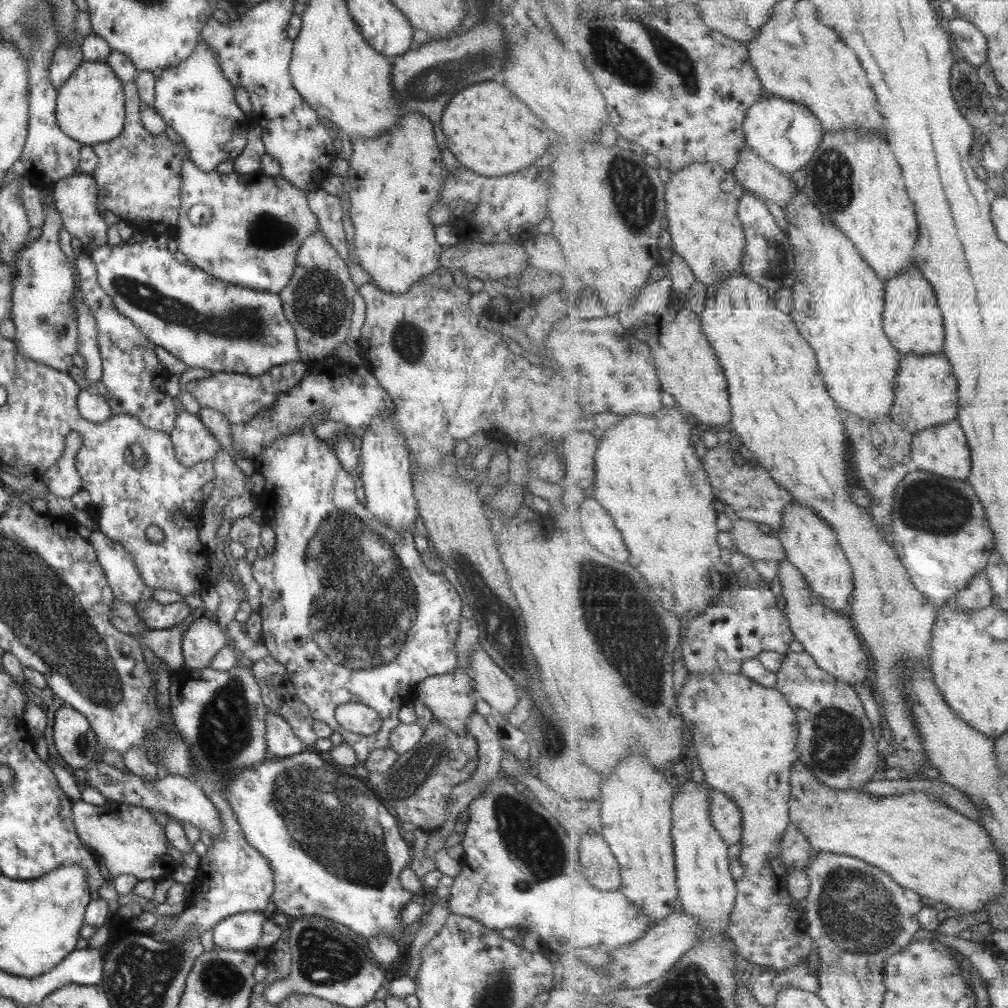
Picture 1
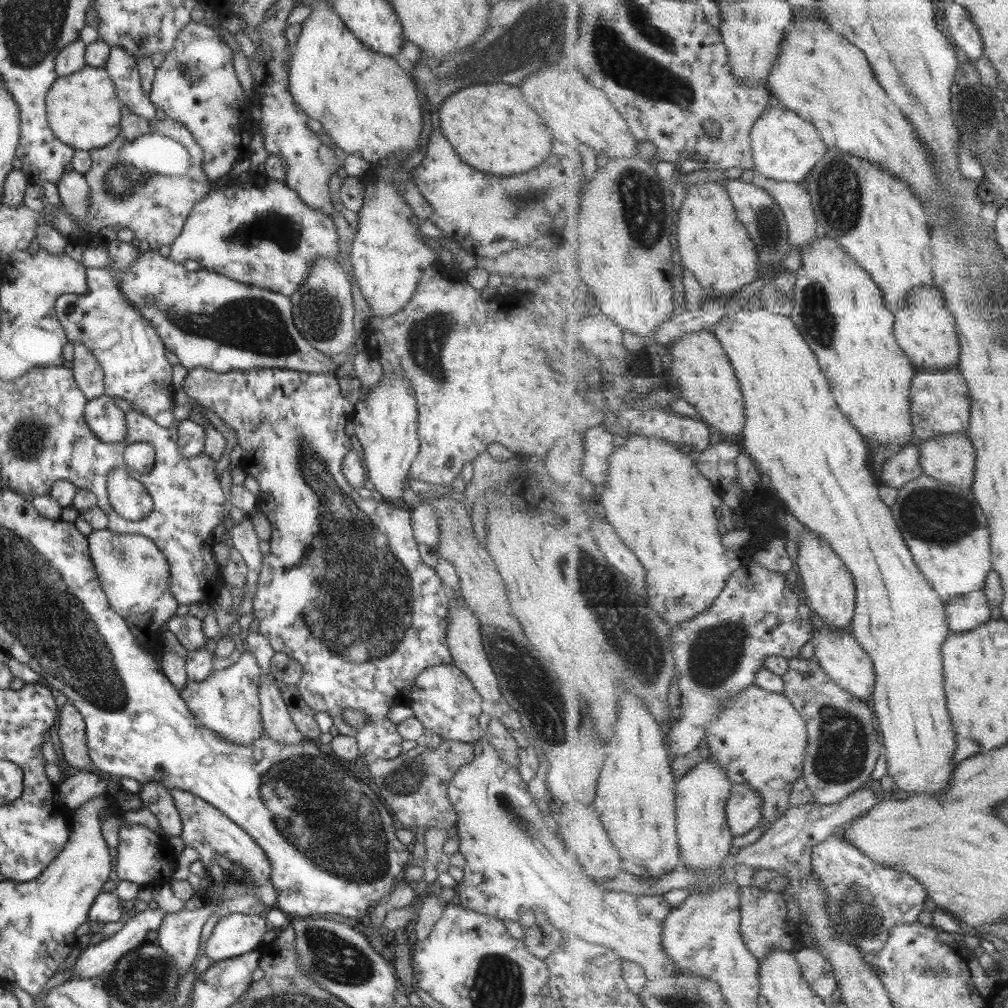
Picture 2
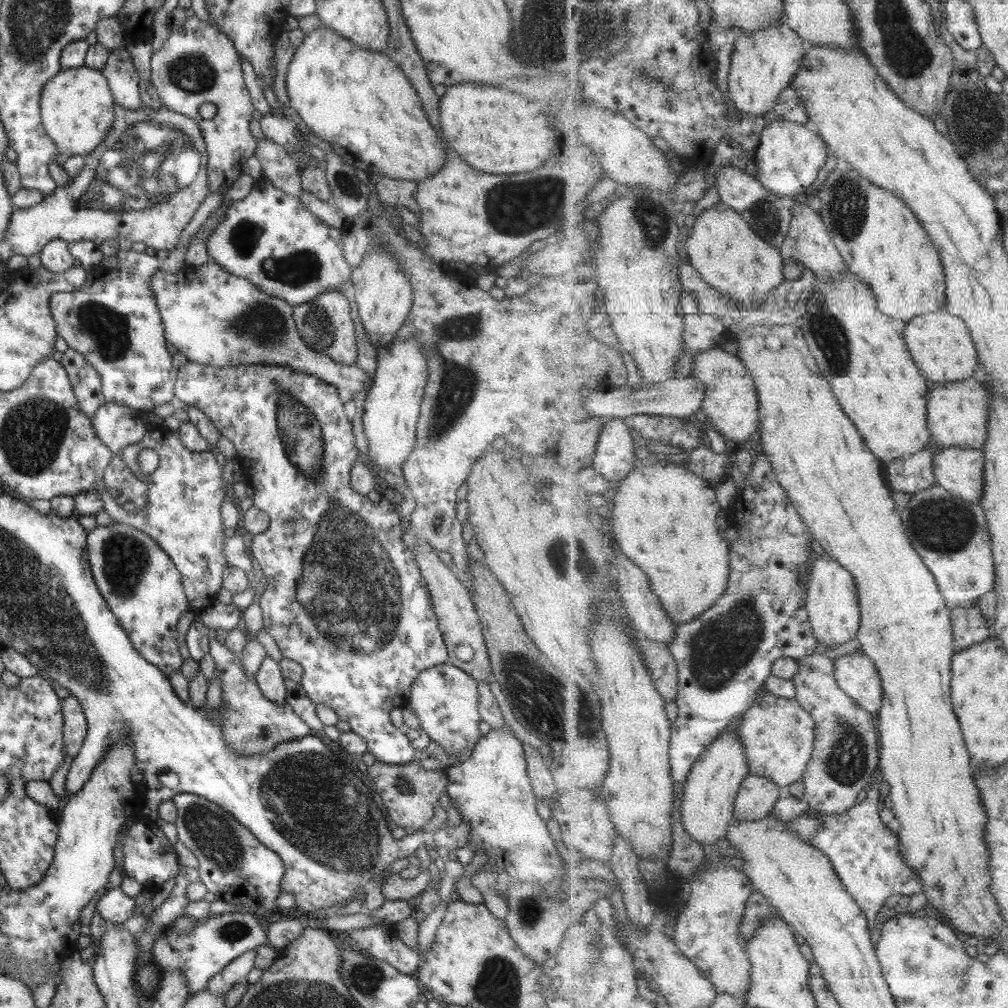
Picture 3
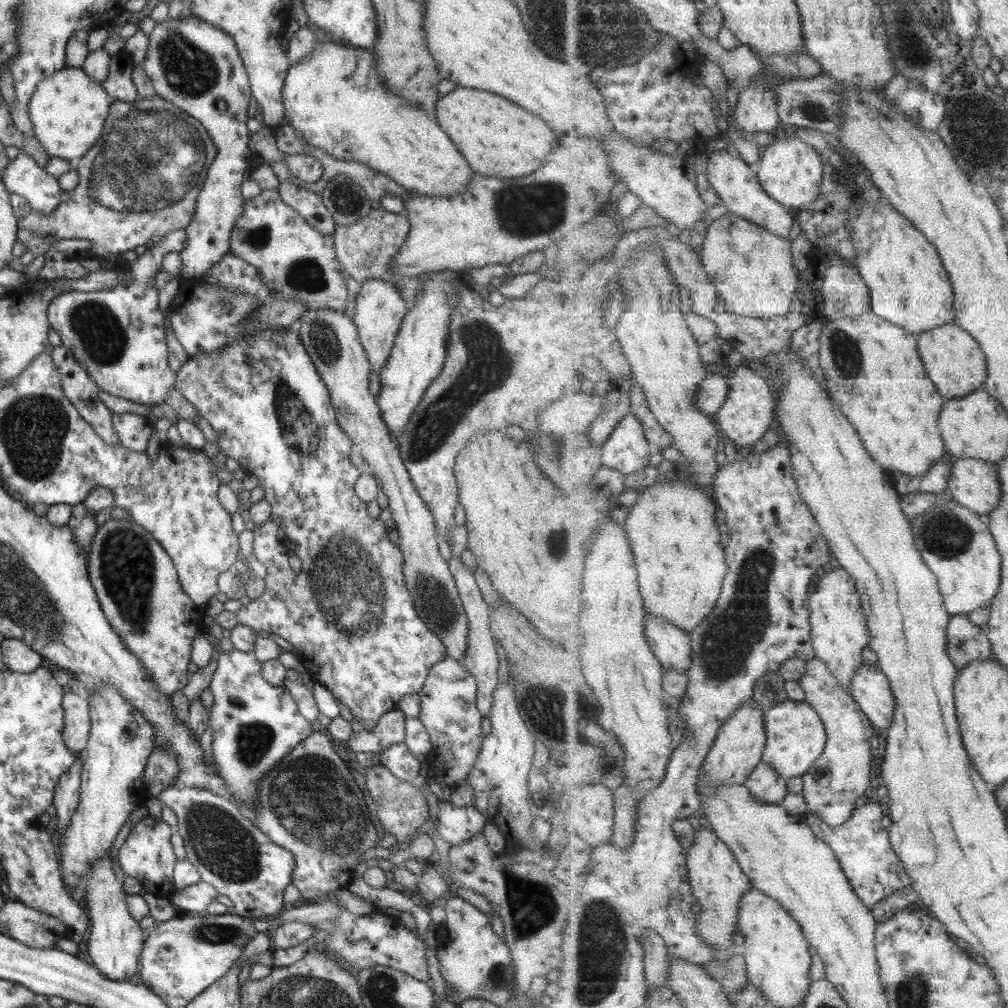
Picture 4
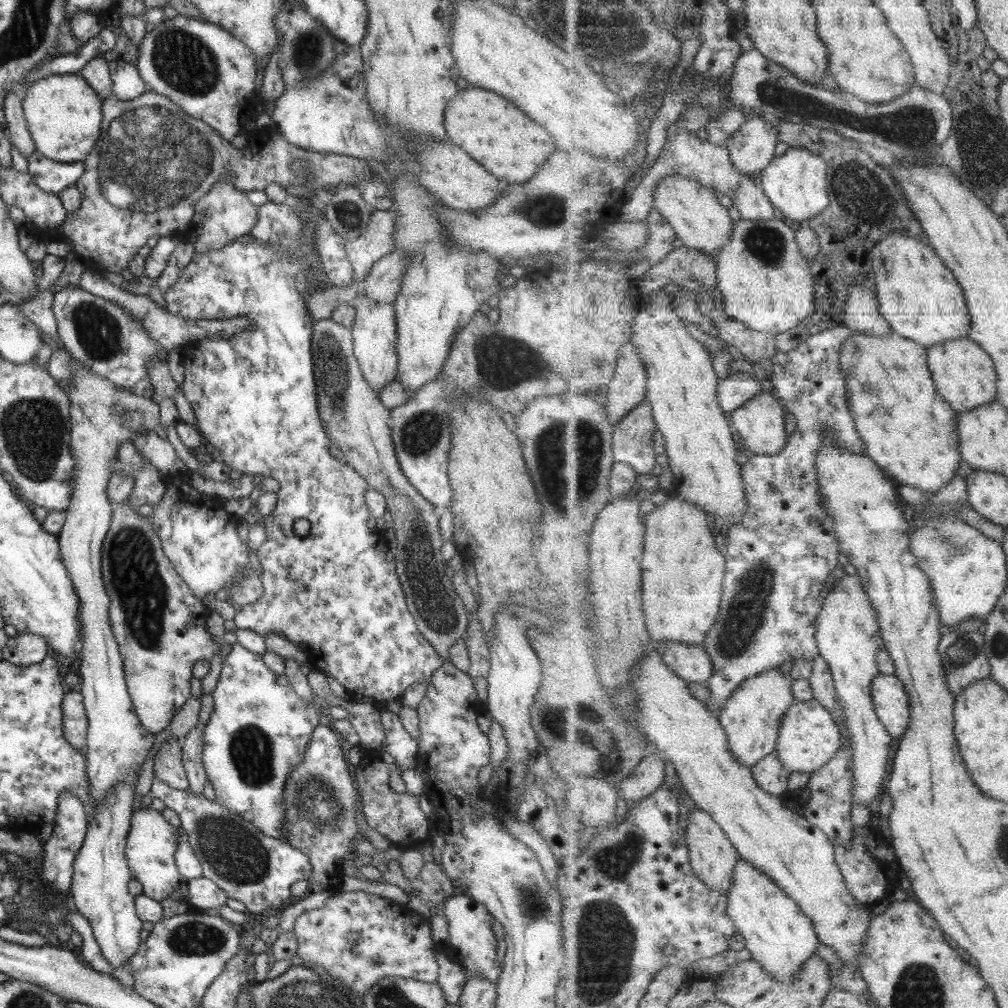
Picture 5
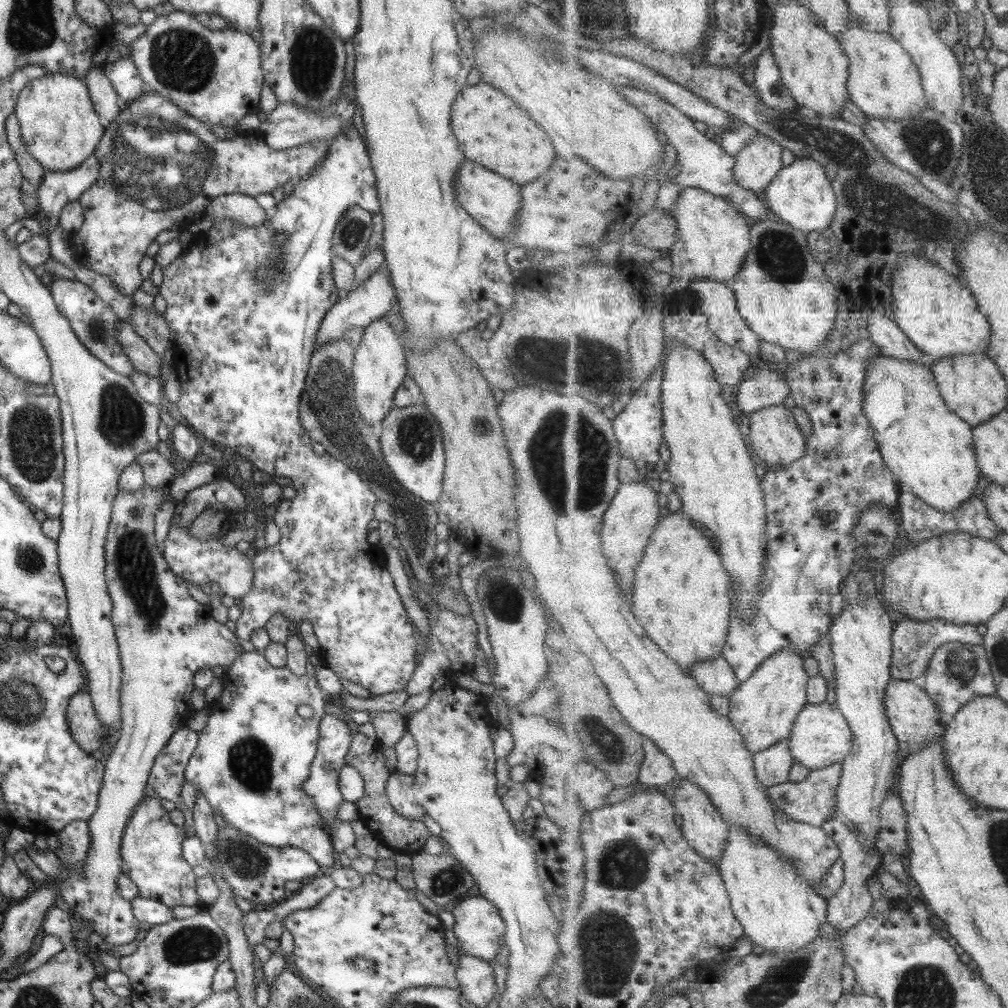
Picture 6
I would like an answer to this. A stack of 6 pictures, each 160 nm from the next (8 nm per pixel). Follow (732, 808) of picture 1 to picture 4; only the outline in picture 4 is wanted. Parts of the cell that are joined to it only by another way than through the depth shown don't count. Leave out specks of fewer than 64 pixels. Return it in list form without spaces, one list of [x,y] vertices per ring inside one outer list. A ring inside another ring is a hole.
[[[763,761],[745,784],[752,791],[753,797],[763,803],[780,805],[789,794],[788,780]]]

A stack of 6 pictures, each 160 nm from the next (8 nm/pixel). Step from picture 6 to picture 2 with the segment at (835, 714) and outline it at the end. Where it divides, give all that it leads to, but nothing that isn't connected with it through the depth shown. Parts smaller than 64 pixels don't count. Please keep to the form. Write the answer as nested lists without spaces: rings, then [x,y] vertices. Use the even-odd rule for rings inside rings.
[[[756,684],[733,695],[716,721],[708,726],[706,742],[708,756],[716,760],[735,784],[751,785],[763,794],[762,824],[770,827],[790,810],[790,797],[795,782],[804,774],[804,758],[808,750],[808,722],[783,693],[765,690]]]

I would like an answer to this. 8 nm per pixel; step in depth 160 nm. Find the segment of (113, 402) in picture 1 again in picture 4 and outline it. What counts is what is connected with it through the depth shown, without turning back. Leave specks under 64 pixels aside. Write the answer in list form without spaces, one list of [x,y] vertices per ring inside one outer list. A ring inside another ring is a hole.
[[[184,229],[168,232],[153,247],[139,255],[125,266],[125,285],[119,283],[114,289],[101,291],[63,291],[49,304],[46,318],[51,330],[58,336],[65,349],[71,352],[75,361],[89,374],[98,389],[125,398],[135,404],[159,405],[174,387],[176,373],[168,368],[165,346],[164,316],[158,306],[158,290],[153,286],[154,276],[161,270],[161,259],[166,252],[181,252],[186,245]]]

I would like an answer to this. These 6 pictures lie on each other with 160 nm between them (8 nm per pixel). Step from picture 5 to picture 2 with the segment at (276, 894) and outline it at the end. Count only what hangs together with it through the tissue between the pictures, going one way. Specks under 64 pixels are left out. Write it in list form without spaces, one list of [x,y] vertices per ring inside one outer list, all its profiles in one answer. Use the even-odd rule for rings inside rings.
[[[173,788],[168,790],[168,794],[173,799],[173,805],[182,824],[180,837],[183,840],[183,846],[193,848],[205,868],[208,869],[208,863],[213,860],[215,855],[221,855],[241,869],[245,869],[254,880],[255,886],[258,886],[263,880],[269,880],[269,863],[263,855],[263,851],[239,826],[233,824],[219,810],[189,792]]]

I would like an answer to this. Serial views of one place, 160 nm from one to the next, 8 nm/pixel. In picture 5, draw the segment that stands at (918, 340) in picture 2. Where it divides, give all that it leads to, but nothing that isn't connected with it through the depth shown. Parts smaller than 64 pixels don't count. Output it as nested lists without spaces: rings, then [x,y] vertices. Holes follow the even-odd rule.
[[[969,336],[942,342],[928,349],[928,366],[937,388],[949,404],[961,414],[996,400],[997,376],[992,356]]]

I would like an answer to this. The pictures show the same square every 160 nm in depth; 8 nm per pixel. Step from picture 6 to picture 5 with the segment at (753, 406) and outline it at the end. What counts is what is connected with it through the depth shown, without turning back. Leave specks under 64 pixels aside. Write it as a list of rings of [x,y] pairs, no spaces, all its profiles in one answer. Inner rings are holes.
[[[731,373],[719,381],[719,399],[722,409],[730,412],[737,410],[749,399],[762,393],[763,385],[755,376],[748,373]]]

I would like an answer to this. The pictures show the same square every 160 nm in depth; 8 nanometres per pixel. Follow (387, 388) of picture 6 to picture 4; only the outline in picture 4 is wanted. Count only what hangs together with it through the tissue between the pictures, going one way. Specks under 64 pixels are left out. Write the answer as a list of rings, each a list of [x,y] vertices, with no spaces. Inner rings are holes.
[[[368,278],[361,283],[359,291],[357,291],[354,307],[352,324],[355,326],[367,362],[371,365],[371,370],[377,374],[376,371],[383,368],[389,357],[401,320],[407,311],[407,303],[400,296],[400,292],[392,286],[392,283],[388,283],[384,279]]]

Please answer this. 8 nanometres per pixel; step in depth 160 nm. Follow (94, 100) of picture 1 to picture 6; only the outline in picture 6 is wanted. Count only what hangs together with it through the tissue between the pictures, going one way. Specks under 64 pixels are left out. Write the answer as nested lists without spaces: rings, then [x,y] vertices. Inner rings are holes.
[[[47,72],[39,78],[27,81],[17,97],[12,113],[17,117],[26,152],[45,171],[66,171],[79,166],[95,150],[104,131],[100,118],[91,106],[84,81],[68,74]]]

